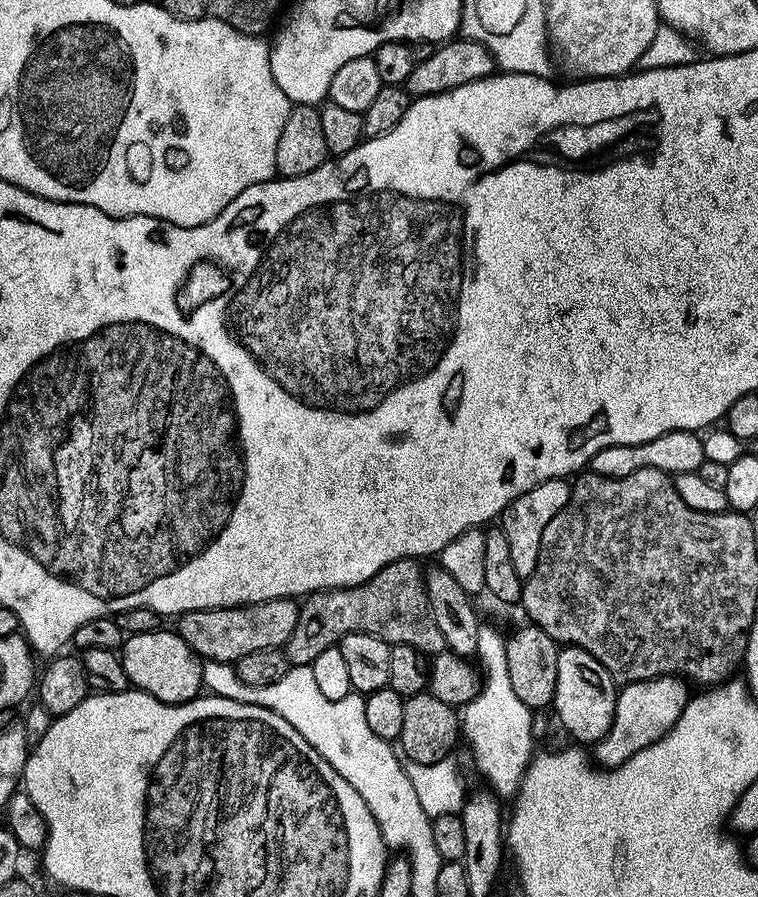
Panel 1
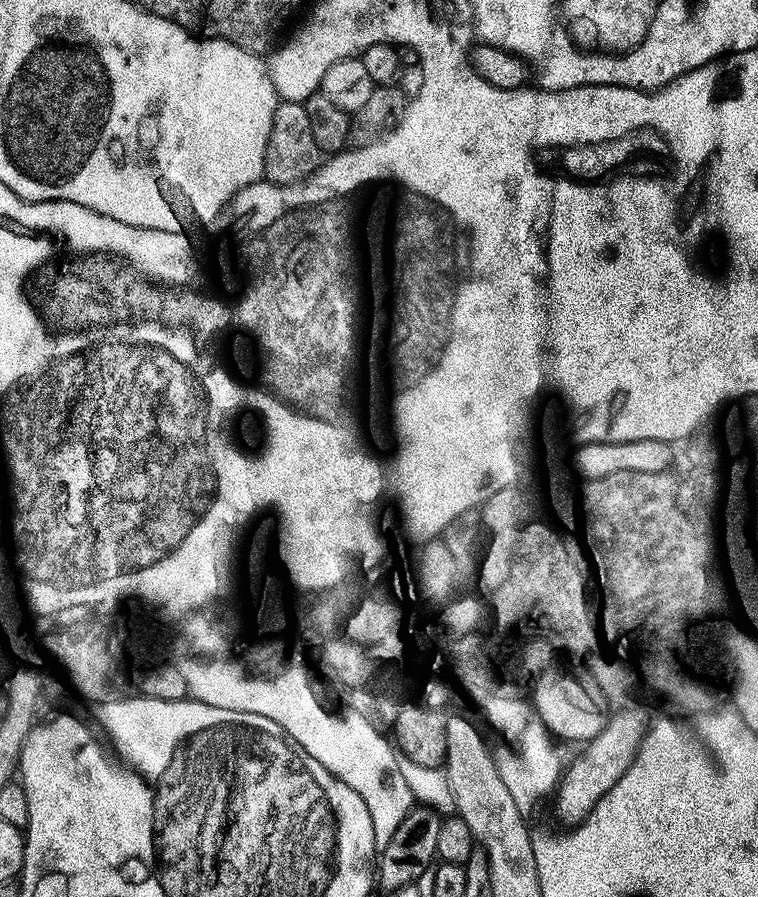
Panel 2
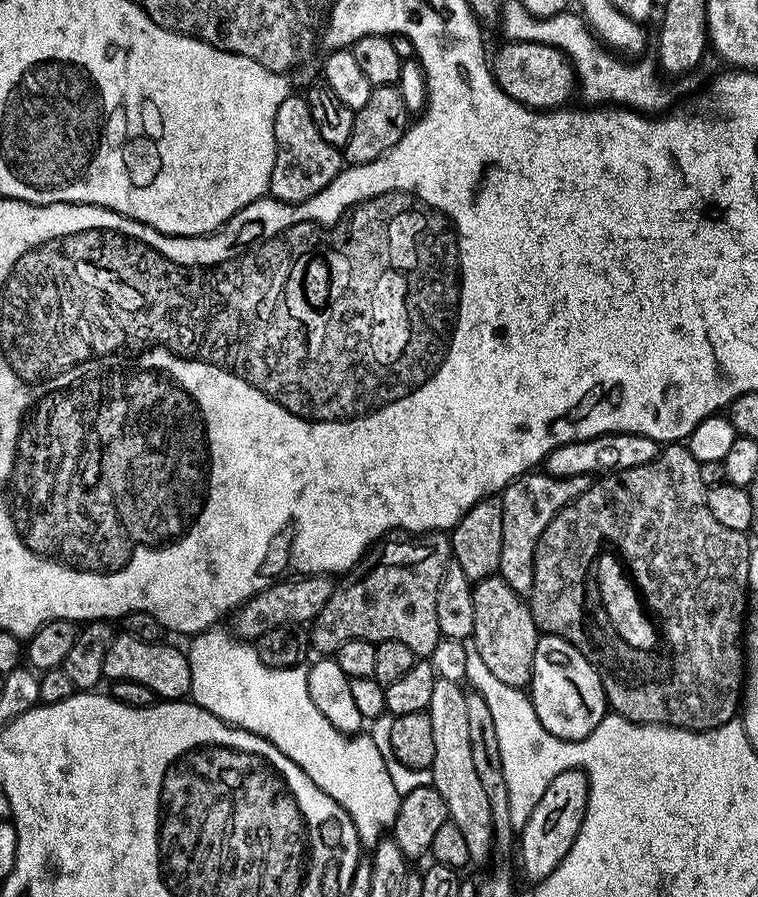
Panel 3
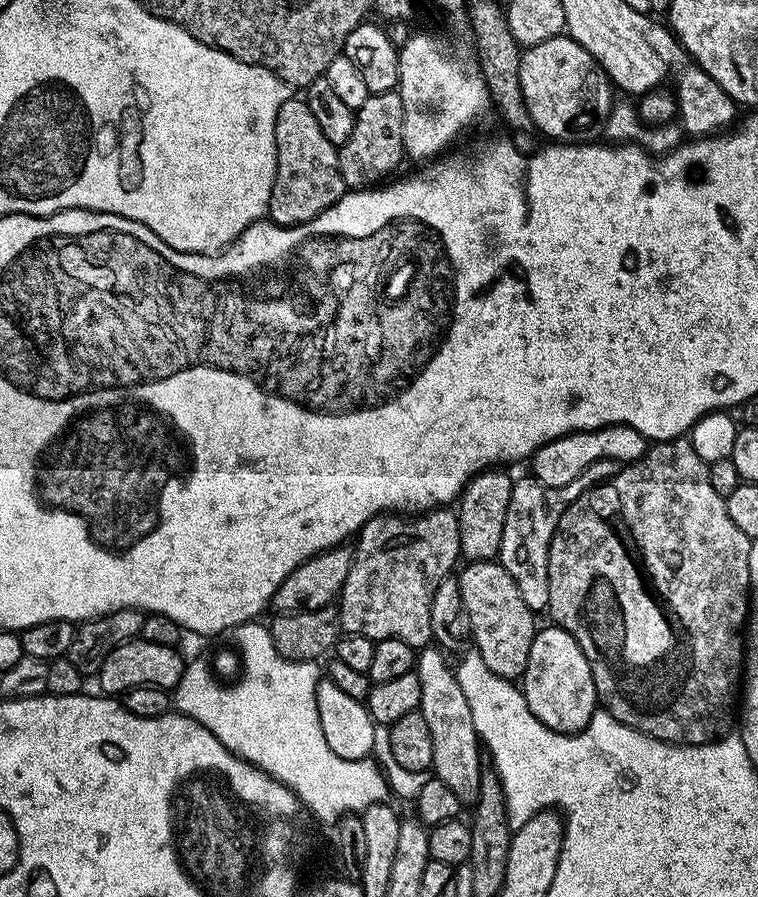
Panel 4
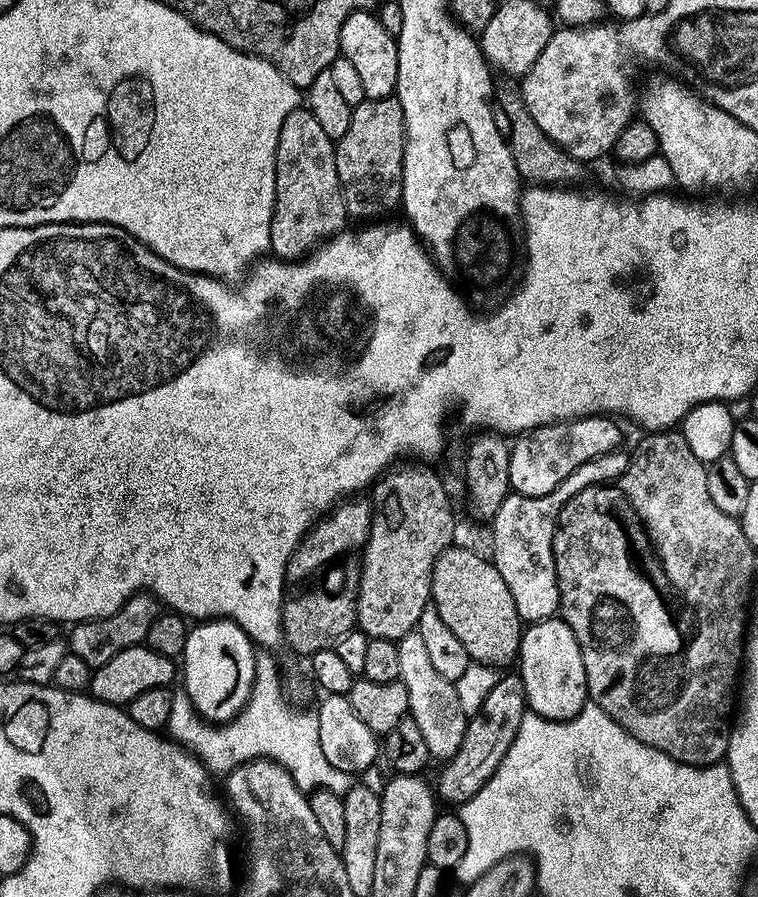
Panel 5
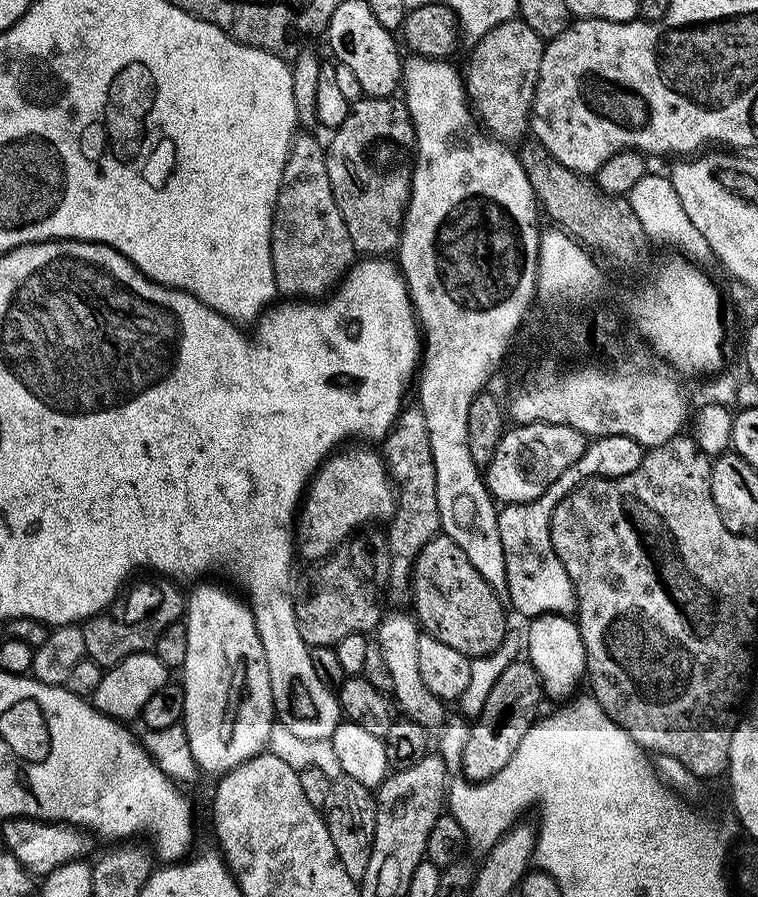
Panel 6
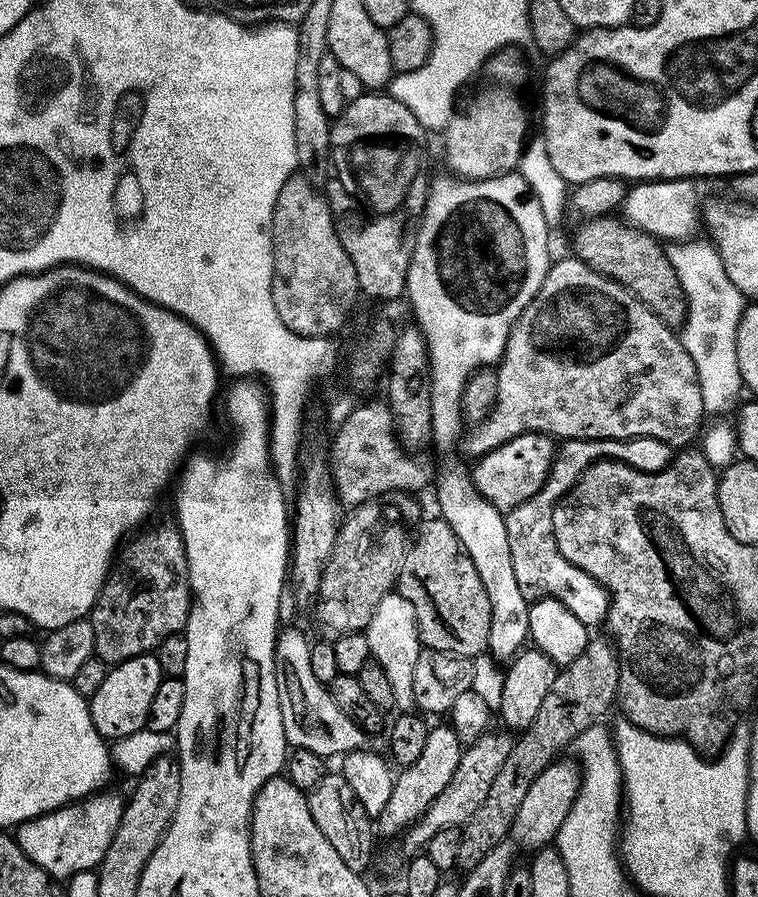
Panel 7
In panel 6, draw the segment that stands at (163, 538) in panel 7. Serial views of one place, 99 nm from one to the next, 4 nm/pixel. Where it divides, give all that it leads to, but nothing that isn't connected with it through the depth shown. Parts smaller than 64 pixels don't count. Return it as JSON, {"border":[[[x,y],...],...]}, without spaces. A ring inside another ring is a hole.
{"border":[[[152,578],[136,584],[116,597],[104,611],[83,621],[86,656],[104,670],[113,668],[130,654],[146,652],[156,647],[158,634],[166,626],[177,623],[186,612],[186,596],[167,578]],[[129,591],[129,592],[128,592]],[[128,592],[128,593],[127,593]]]}

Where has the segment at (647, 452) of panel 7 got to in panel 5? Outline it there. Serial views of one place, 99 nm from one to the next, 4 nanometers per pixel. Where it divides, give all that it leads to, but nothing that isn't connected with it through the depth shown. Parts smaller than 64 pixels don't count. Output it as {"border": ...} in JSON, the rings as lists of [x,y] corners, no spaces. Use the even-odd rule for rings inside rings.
{"border":[[[617,450],[602,454],[590,462],[582,462],[570,478],[562,478],[554,490],[545,496],[518,496],[510,494],[498,508],[498,514],[490,521],[492,528],[492,564],[502,574],[506,587],[514,598],[521,621],[537,624],[539,620],[551,620],[560,611],[558,578],[554,562],[554,530],[566,502],[574,494],[582,494],[595,484],[612,484],[628,469],[629,453]]]}

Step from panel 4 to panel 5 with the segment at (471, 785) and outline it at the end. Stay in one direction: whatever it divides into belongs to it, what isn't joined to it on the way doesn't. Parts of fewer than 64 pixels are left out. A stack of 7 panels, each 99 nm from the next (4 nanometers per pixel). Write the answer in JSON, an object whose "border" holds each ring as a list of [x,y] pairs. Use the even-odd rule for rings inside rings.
{"border":[[[413,630],[404,635],[397,643],[398,670],[401,682],[406,686],[408,695],[408,710],[410,719],[418,722],[418,730],[422,730],[422,739],[426,742],[429,757],[447,762],[452,755],[462,746],[462,738],[466,734],[469,717],[458,702],[458,694],[453,681],[442,678],[438,670],[430,662],[430,654],[422,642],[419,631]]]}

